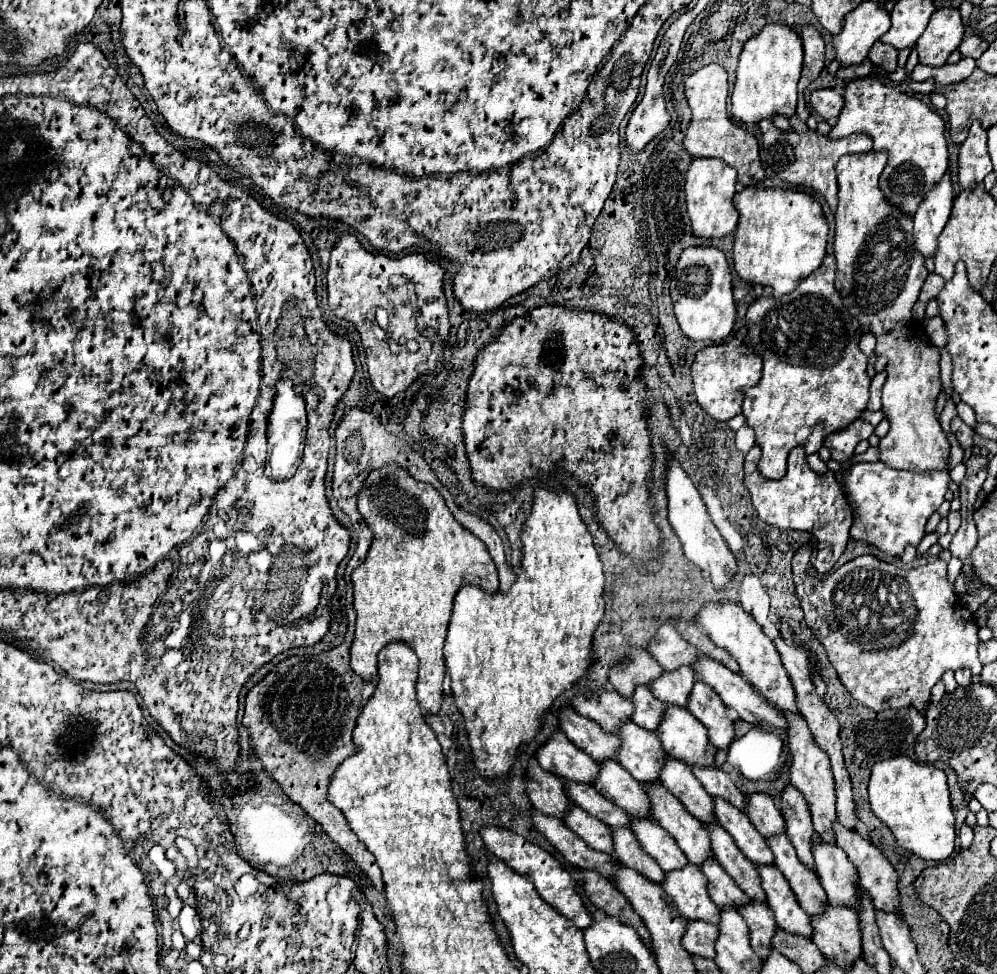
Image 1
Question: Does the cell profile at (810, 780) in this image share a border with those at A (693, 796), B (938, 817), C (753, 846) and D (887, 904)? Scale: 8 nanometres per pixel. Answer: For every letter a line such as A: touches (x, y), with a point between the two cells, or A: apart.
A: apart
B: apart
C: apart
D: touches (834, 832)

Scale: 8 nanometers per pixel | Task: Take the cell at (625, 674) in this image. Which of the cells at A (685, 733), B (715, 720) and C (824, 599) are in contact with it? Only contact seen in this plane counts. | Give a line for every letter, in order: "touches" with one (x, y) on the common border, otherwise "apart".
A: apart
B: apart
C: apart

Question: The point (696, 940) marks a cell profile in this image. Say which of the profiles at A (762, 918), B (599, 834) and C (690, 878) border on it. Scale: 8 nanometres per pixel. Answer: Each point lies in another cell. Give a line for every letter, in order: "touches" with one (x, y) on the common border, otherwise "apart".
A: apart
B: apart
C: touches (704, 920)

